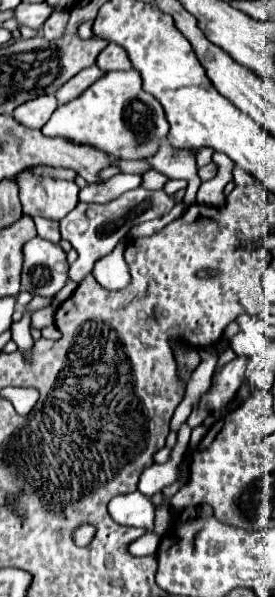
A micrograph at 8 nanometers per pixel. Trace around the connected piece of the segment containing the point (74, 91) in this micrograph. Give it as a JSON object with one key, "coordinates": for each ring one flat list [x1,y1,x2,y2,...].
{"coordinates":[[96,64,90,66,90,68,84,68,82,72,78,72,72,80,68,80,68,82,56,92,58,102,60,102,60,104,66,104,66,102,70,102,72,98,78,98,78,96,80,96,88,86,92,86,100,76,104,76,104,70,96,68]]}

